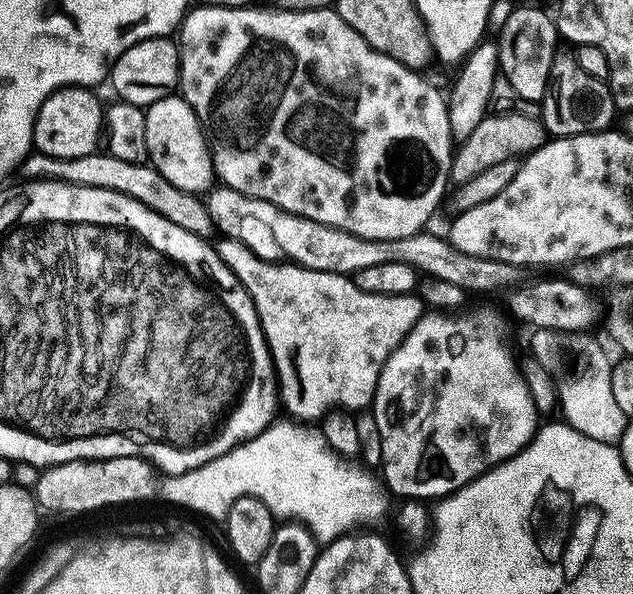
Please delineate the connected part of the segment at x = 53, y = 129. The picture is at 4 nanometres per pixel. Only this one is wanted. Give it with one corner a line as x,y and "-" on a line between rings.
64,86
53,92
42,104
32,133
33,147
51,158
77,158
97,153
106,126
106,110
91,89
82,86

